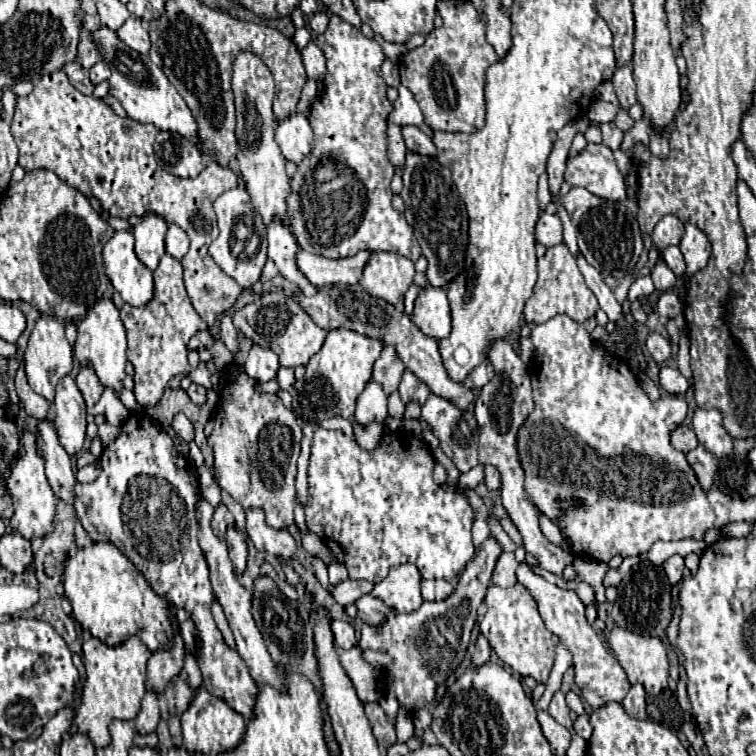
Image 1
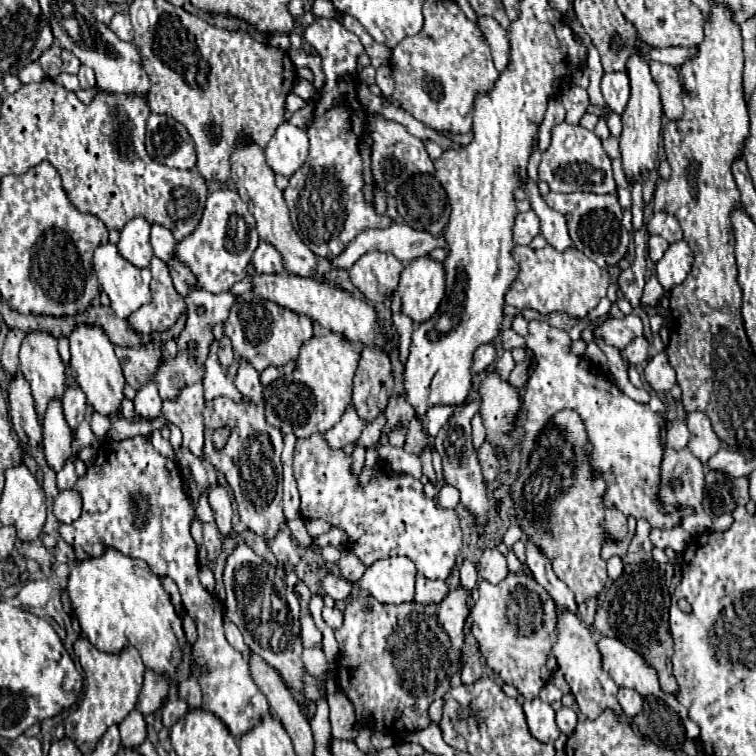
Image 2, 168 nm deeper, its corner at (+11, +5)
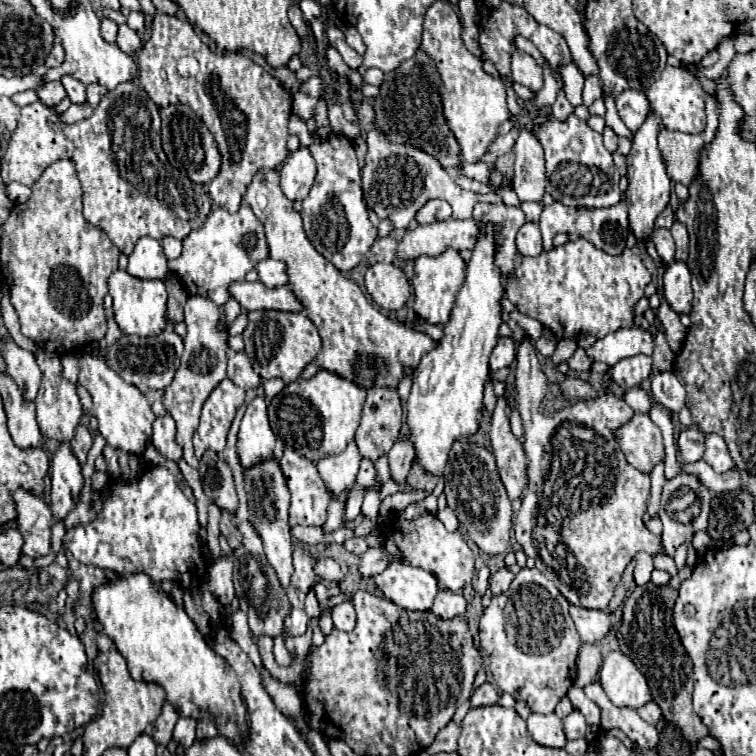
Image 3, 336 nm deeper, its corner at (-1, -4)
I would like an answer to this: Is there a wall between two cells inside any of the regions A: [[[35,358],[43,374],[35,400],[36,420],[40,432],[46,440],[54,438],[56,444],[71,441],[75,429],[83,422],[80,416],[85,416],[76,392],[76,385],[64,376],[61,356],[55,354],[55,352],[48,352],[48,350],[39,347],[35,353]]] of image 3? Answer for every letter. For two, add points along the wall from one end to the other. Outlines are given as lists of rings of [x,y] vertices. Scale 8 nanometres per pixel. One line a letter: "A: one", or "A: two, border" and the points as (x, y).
A: one

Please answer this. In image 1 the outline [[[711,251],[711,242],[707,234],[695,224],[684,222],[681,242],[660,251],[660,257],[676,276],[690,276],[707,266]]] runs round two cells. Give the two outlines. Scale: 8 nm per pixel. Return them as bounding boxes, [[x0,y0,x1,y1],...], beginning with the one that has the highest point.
[[678,222,711,276],[660,245,686,276]]

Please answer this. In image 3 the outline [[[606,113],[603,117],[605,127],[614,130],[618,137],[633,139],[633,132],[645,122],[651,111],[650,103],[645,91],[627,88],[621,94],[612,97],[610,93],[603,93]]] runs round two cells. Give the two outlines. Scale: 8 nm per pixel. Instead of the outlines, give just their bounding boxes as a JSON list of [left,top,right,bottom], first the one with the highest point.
[[615,88,651,132],[603,93,633,141]]

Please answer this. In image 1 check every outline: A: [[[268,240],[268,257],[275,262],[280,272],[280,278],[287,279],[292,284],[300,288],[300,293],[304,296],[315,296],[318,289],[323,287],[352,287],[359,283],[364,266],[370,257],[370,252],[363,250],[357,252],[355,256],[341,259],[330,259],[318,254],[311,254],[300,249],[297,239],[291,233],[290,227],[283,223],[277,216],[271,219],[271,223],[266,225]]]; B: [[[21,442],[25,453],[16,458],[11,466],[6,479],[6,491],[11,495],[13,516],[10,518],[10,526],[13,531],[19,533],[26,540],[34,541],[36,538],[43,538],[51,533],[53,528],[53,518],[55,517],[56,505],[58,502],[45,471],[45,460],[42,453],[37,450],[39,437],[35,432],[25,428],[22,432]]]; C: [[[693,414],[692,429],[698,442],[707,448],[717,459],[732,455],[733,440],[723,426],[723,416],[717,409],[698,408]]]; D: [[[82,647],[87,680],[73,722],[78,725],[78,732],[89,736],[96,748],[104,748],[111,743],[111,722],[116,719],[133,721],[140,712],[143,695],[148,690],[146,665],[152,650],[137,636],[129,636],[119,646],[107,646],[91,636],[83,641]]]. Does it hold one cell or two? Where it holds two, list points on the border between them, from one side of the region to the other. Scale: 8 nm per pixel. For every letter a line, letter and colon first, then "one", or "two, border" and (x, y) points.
A: two, border (299, 248), (295, 255), (296, 265), (318, 288)
B: one
C: one
D: one

